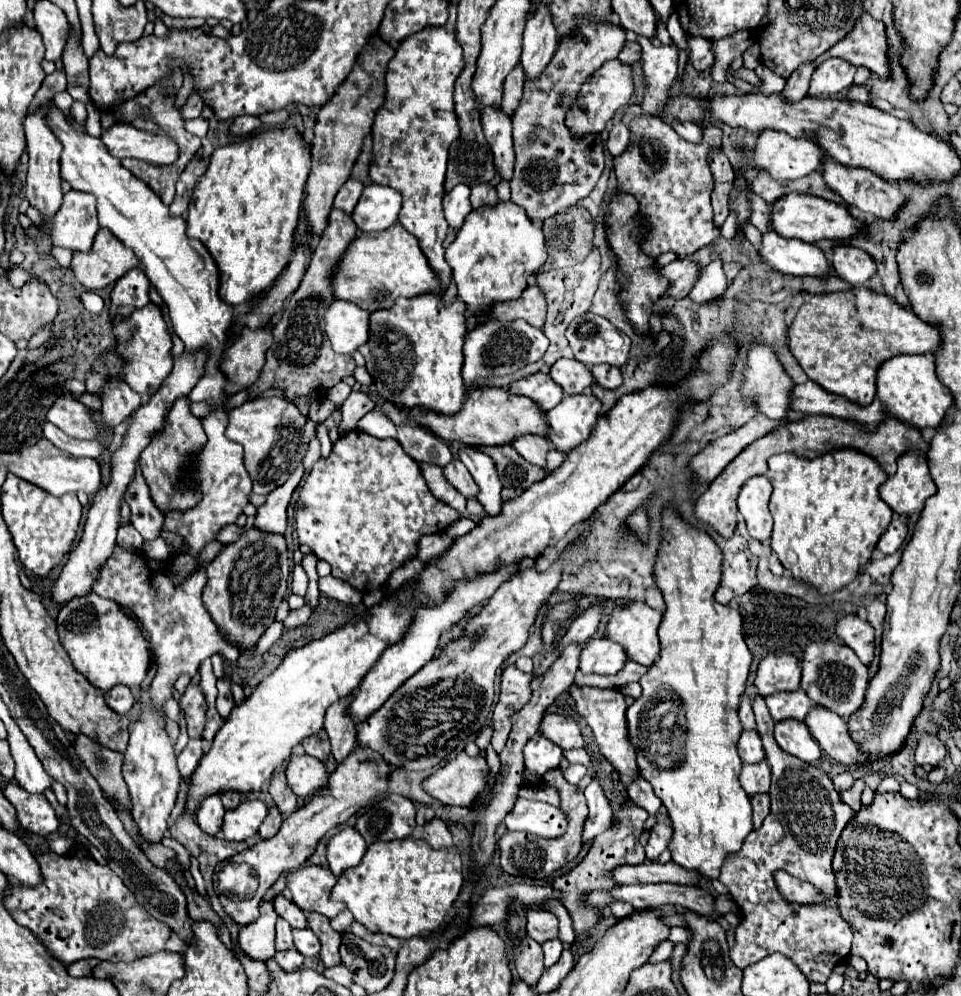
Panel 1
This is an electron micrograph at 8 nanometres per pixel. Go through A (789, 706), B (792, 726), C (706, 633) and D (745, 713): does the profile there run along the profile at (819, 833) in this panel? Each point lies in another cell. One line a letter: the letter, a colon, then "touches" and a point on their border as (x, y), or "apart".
A: touches (768, 711)
B: touches (784, 751)
C: touches (733, 852)
D: touches (753, 714)

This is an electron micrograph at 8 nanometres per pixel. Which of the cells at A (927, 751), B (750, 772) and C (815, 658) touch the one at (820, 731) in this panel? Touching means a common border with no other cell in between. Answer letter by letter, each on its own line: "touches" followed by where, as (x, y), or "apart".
A: apart
B: apart
C: touches (831, 710)

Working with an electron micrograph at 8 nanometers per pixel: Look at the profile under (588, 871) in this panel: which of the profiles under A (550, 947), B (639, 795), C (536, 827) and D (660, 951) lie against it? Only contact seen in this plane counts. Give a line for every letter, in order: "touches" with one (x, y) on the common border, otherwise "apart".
A: apart
B: touches (639, 806)
C: apart
D: apart

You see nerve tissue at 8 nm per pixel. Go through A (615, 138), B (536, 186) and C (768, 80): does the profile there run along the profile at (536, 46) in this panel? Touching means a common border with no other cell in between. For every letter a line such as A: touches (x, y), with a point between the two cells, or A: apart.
A: apart
B: touches (546, 65)
C: apart

